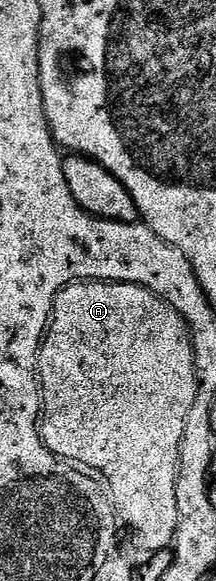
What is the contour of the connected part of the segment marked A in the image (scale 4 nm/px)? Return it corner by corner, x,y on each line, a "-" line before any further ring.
75,281
71,285
66,285
53,300
53,314
49,316
49,327
41,343
41,354
37,357
37,379
41,398
39,428
45,446
64,461
71,461
77,467
84,467
98,478
113,481
113,493
117,493
117,505
121,505
121,513
125,513
125,517
133,521
132,529
137,529
137,537
141,537
141,545
149,545
149,549
154,549
157,554
168,550
177,536
179,511
183,507
179,500
179,470
183,465
187,415
191,415
191,407
195,407
197,394
193,337
185,320
164,299
156,297
150,289
144,289
141,285
134,285
128,281

